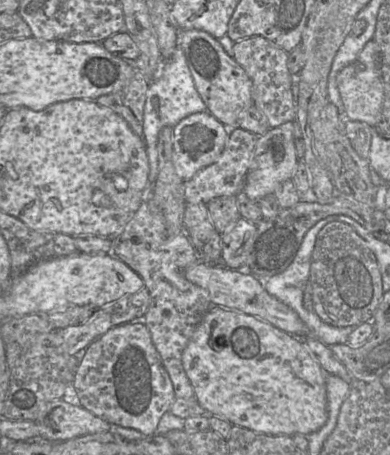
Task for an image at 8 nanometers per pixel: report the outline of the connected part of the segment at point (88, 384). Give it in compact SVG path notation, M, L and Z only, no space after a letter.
M142 321L111 328L92 342L81 357L73 381L79 404L112 426L132 428L144 436L152 436L161 417L170 411L176 397L171 379Z

